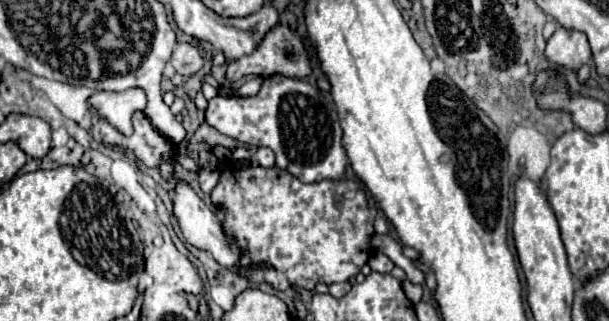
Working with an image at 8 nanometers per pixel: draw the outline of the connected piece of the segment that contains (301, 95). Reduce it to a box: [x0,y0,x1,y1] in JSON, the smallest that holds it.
[206,76,348,182]

